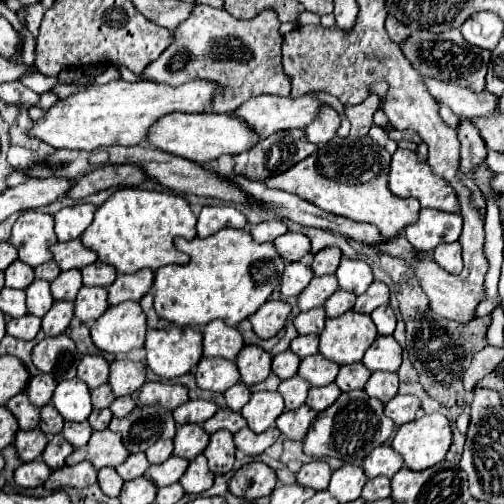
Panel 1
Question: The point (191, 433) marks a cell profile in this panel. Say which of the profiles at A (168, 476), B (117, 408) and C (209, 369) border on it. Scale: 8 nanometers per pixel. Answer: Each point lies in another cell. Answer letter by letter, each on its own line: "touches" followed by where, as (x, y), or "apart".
A: touches (181, 457)
B: apart
C: apart

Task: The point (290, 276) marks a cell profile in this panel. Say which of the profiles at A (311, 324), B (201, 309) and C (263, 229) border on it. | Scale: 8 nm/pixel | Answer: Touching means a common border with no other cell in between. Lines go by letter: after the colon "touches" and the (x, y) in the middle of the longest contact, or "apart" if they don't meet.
A: apart
B: touches (282, 274)
C: apart

